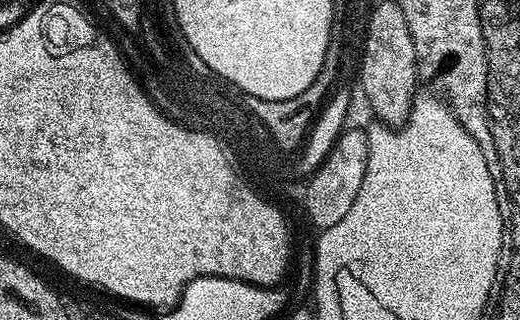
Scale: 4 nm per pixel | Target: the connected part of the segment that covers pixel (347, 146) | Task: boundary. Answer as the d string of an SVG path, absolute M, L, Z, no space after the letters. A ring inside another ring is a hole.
M346 127L327 153L324 162L308 177L309 185L305 188L305 212L317 230L335 226L335 222L343 222L347 210L351 210L355 197L359 194L359 186L363 186L363 174L367 174L368 153L368 131L361 129L360 132L357 128Z

